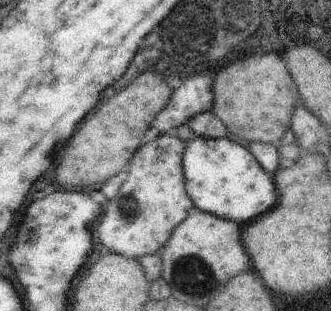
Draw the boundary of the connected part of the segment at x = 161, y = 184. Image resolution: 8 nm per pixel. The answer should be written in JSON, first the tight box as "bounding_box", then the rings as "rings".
{"bounding_box":[98,135,197,259],"rings":[[[162,135],[156,141],[146,143],[138,150],[128,168],[128,181],[123,183],[120,189],[118,201],[116,197],[110,201],[108,211],[105,210],[103,220],[99,227],[98,240],[106,245],[112,252],[126,255],[126,257],[144,259],[149,255],[156,255],[164,251],[165,247],[172,241],[174,233],[186,219],[190,219],[192,210],[197,207],[187,187],[185,171],[185,155],[189,144],[174,135]]]}

